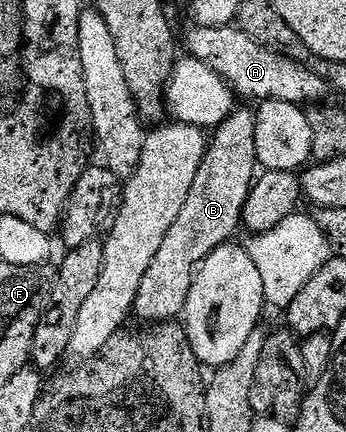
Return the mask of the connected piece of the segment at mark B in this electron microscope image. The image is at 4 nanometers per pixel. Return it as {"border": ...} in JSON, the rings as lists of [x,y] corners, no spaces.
{"border":[[[236,108],[221,125],[214,127],[201,168],[197,168],[197,177],[193,179],[193,188],[189,188],[189,197],[173,228],[165,235],[157,256],[153,256],[153,264],[149,264],[145,280],[141,280],[141,288],[137,288],[133,314],[143,321],[140,323],[170,322],[186,311],[196,270],[217,247],[228,245],[234,239],[231,237],[235,229],[240,229],[245,200],[257,177],[258,166],[255,110]]]}

